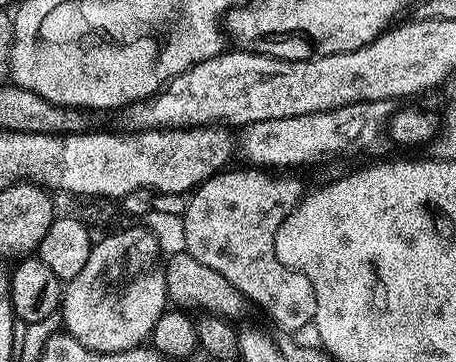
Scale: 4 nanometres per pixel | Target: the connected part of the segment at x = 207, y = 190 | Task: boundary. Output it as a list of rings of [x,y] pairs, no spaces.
[[[267,168],[231,169],[224,169],[208,182],[201,183],[186,199],[187,211],[183,210],[181,214],[185,226],[186,253],[213,268],[213,272],[221,272],[221,276],[225,276],[225,280],[229,280],[229,284],[233,284],[233,288],[237,288],[250,305],[252,302],[260,306],[281,329],[287,330],[283,332],[294,332],[315,321],[317,292],[313,292],[313,284],[309,284],[301,272],[285,268],[285,264],[277,260],[275,237],[285,216],[292,214],[303,201],[305,189],[297,179],[286,178],[283,172],[272,172]]]

